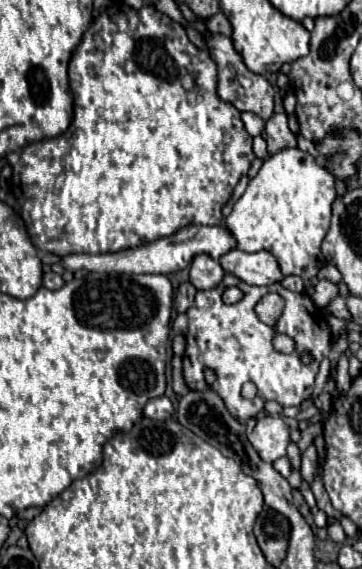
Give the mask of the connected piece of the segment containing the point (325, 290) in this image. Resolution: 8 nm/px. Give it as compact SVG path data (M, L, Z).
M319 280L315 284L315 294L313 294L313 302L319 306L319 308L325 308L333 298L339 296L339 288L337 284L329 282L329 280Z

